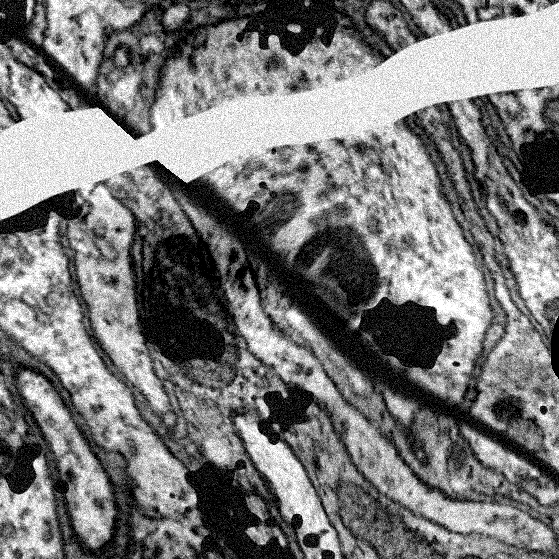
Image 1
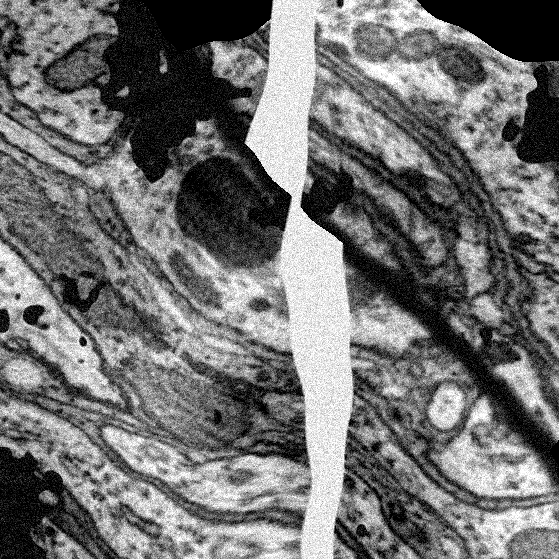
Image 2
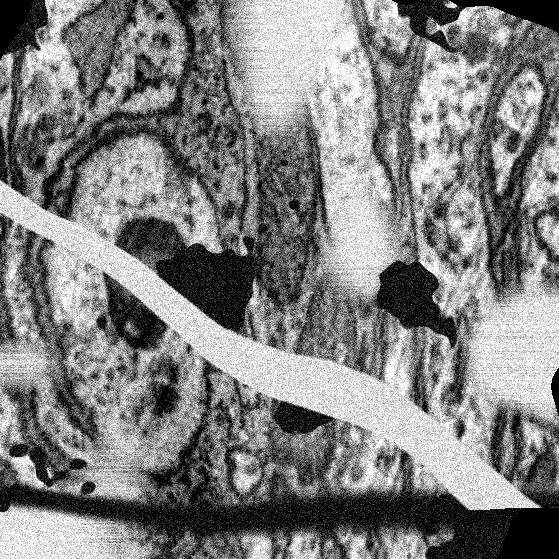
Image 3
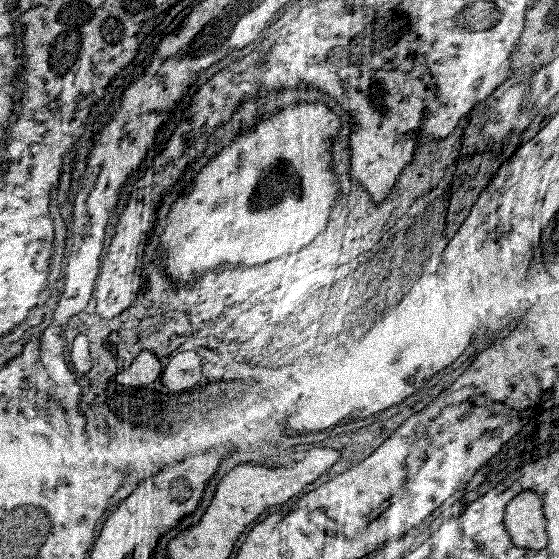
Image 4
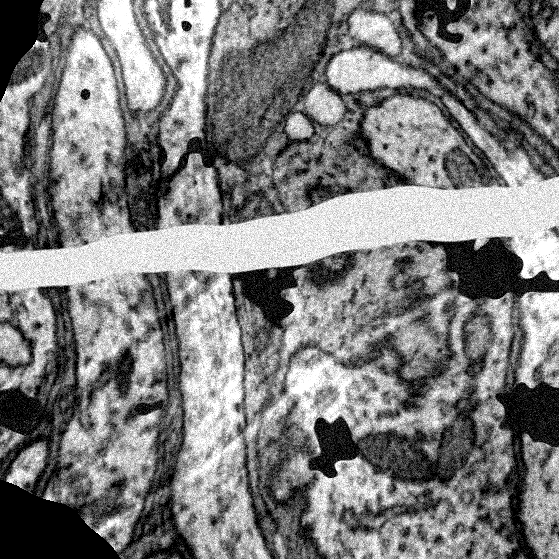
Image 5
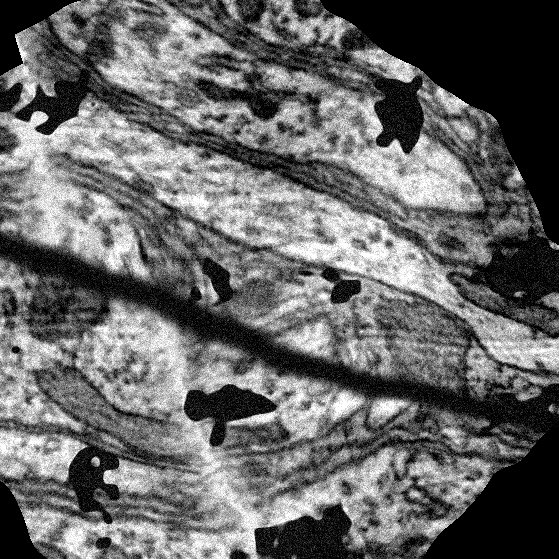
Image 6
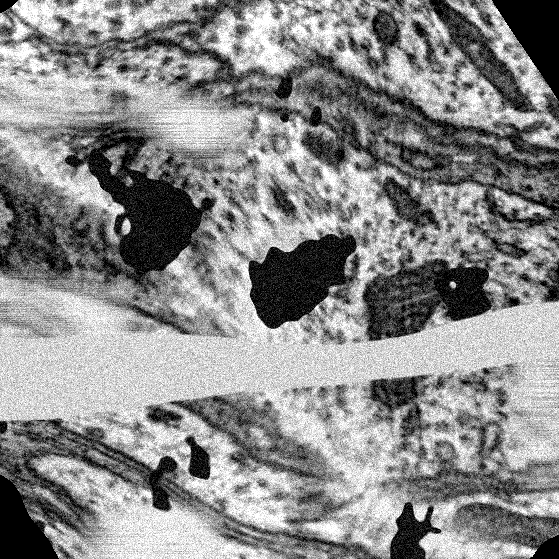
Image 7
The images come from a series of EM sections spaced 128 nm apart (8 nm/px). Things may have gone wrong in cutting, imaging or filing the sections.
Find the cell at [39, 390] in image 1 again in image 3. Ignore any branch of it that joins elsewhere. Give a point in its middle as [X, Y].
[518, 111]

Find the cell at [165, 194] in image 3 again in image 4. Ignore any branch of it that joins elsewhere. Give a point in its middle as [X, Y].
[268, 193]

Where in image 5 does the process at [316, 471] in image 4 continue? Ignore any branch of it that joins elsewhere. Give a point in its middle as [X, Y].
[142, 74]

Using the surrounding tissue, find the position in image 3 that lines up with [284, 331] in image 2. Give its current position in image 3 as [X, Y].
[202, 410]

